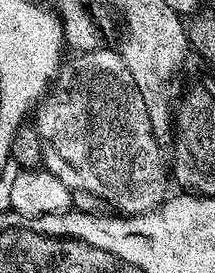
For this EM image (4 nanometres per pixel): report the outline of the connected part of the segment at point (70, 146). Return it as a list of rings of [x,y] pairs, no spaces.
[[[103,45],[72,57],[74,59],[66,58],[62,62],[47,94],[36,108],[35,113],[41,117],[41,127],[37,131],[45,131],[45,135],[57,143],[57,151],[61,151],[65,159],[73,159],[73,163],[77,163],[77,171],[85,175],[85,183],[89,183],[93,193],[106,200],[114,212],[142,215],[153,211],[165,202],[165,190],[169,183],[171,187],[171,179],[167,174],[166,156],[165,159],[161,156],[164,155],[163,148],[157,143],[147,105],[143,103],[143,93],[139,93],[139,85],[135,85],[135,77],[131,77],[127,61],[123,61],[120,50],[108,51]]]

